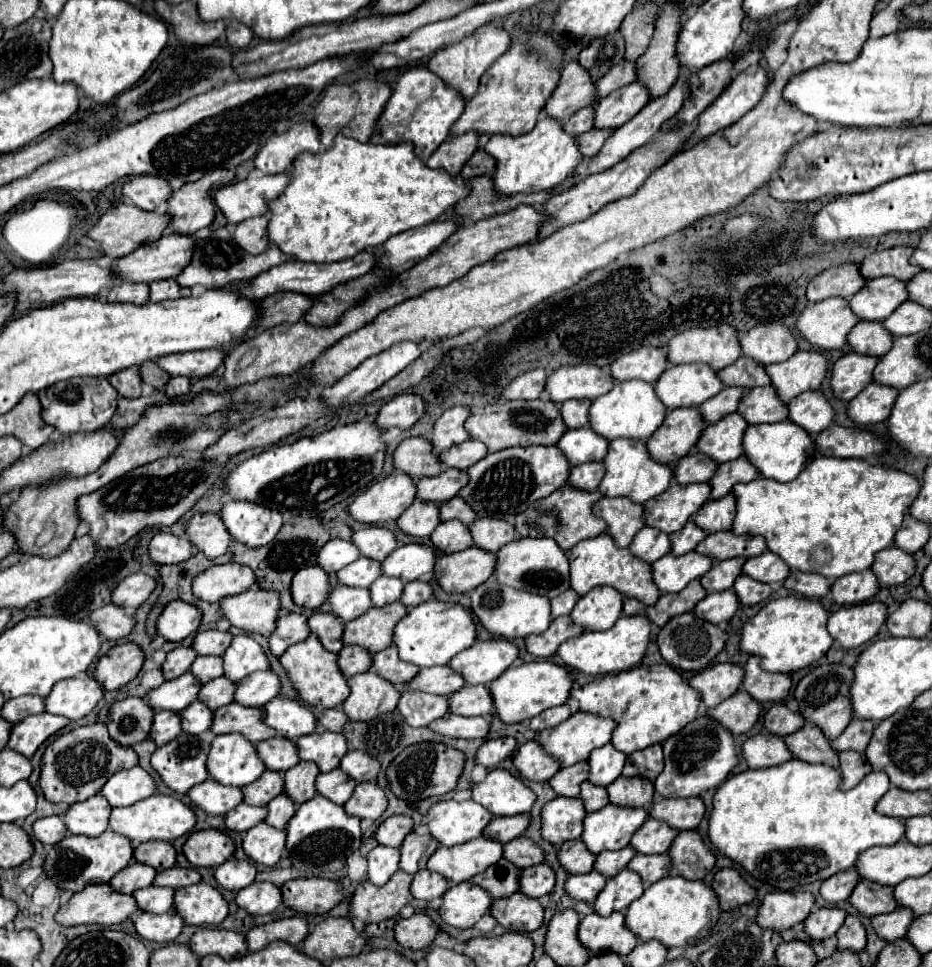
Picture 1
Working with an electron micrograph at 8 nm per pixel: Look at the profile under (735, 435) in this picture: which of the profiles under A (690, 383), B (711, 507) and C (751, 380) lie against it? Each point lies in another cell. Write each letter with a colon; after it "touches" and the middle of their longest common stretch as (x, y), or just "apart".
A: apart
B: apart
C: apart

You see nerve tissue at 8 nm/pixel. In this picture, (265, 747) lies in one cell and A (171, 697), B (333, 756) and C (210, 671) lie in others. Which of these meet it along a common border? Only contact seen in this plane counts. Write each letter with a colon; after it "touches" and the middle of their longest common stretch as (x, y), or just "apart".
A: apart
B: touches (296, 749)
C: apart

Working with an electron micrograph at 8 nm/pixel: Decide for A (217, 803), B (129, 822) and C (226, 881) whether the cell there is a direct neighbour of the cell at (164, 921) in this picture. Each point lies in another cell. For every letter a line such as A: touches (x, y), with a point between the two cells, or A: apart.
A: apart
B: apart
C: apart

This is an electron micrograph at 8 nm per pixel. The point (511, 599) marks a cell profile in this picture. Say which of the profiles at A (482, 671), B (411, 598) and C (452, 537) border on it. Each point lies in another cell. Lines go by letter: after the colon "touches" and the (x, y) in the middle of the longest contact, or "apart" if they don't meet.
A: touches (503, 638)
B: apart
C: apart

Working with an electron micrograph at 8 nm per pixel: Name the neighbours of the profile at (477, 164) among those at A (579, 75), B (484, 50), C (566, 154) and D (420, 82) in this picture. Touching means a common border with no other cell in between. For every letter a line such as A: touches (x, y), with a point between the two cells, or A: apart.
A: apart
B: apart
C: touches (493, 159)
D: apart

